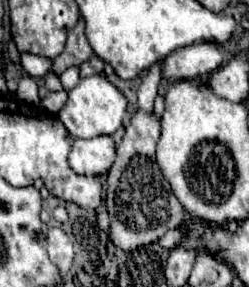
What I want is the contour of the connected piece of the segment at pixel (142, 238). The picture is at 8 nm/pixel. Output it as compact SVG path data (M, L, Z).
M137 112L133 114L127 134L123 136L115 162L107 176L107 196L105 196L105 208L109 212L109 236L113 244L121 250L133 250L145 244L151 244L165 236L167 230L179 228L185 220L185 210L181 202L175 198L175 194L169 188L169 182L165 182L157 160L155 160L155 144L159 140L159 120L153 114Z

